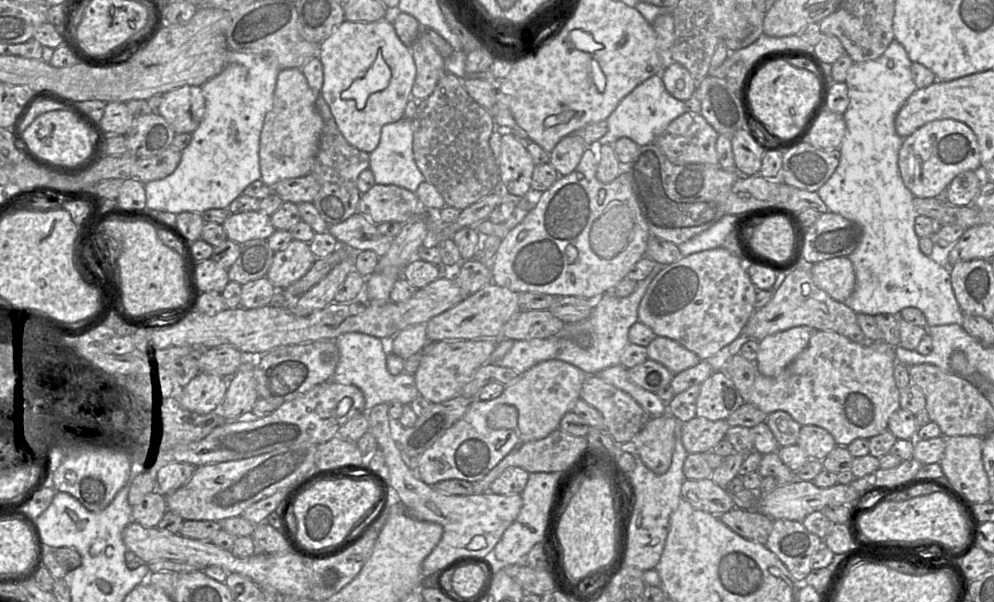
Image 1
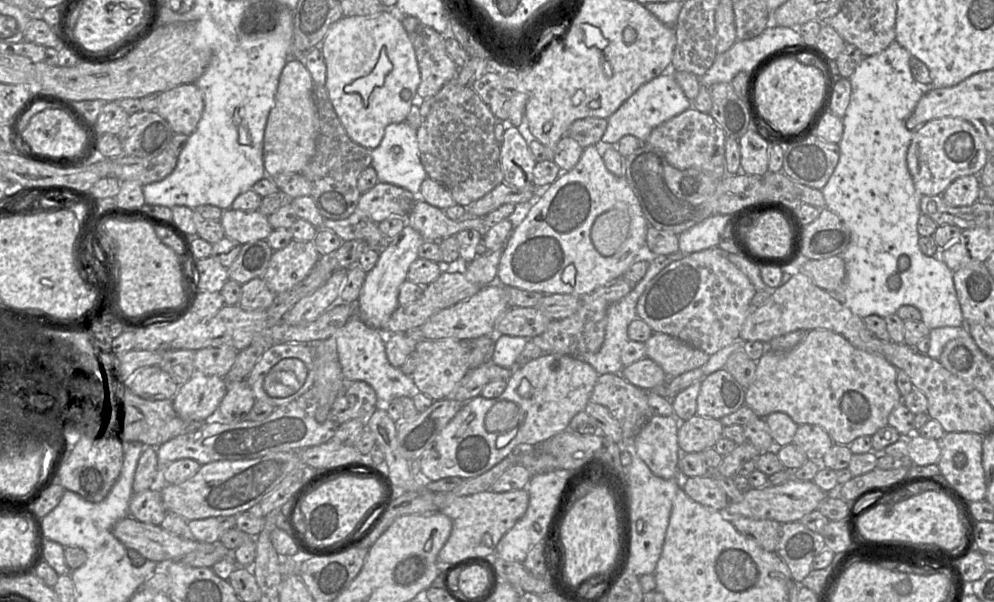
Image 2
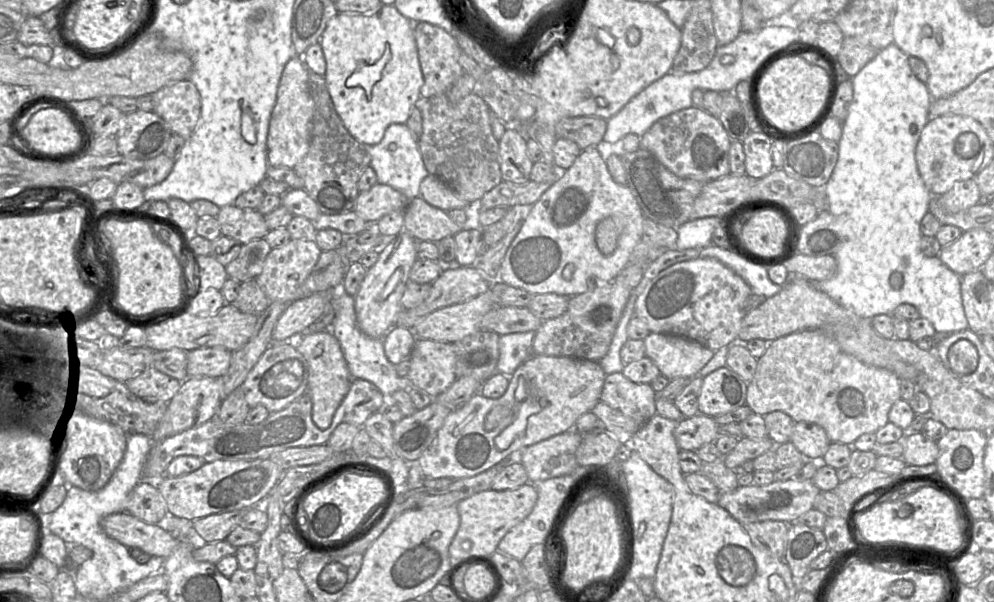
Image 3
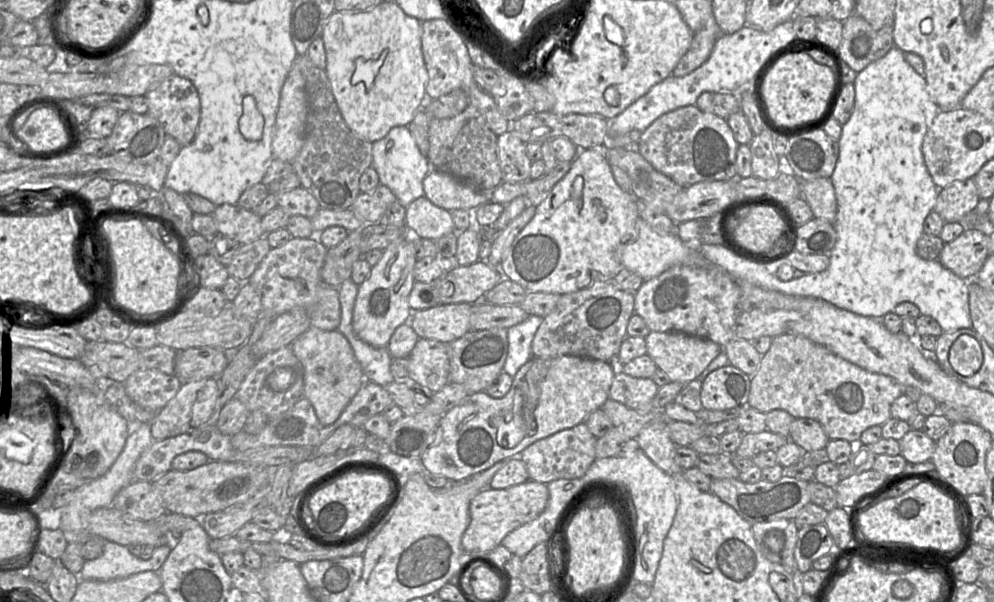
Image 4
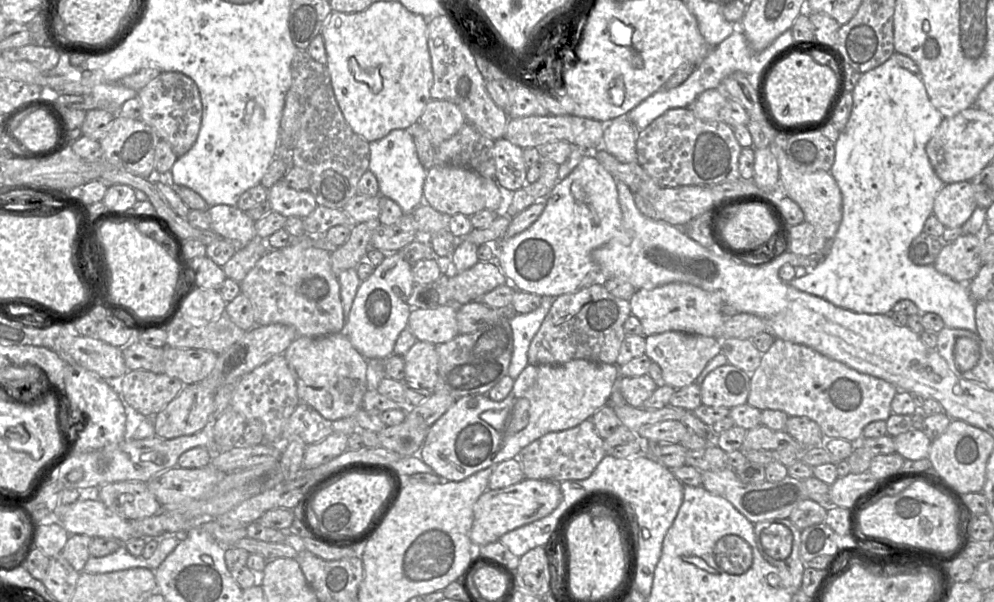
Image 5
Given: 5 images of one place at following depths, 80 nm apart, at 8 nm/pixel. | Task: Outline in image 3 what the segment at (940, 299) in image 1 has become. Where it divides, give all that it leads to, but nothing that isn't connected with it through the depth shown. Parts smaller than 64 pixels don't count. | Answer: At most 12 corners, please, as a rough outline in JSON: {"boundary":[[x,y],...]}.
{"boundary":[[892,43],[854,77],[825,185],[837,273],[871,320],[969,328],[961,276],[920,249],[915,150],[933,101]]}

